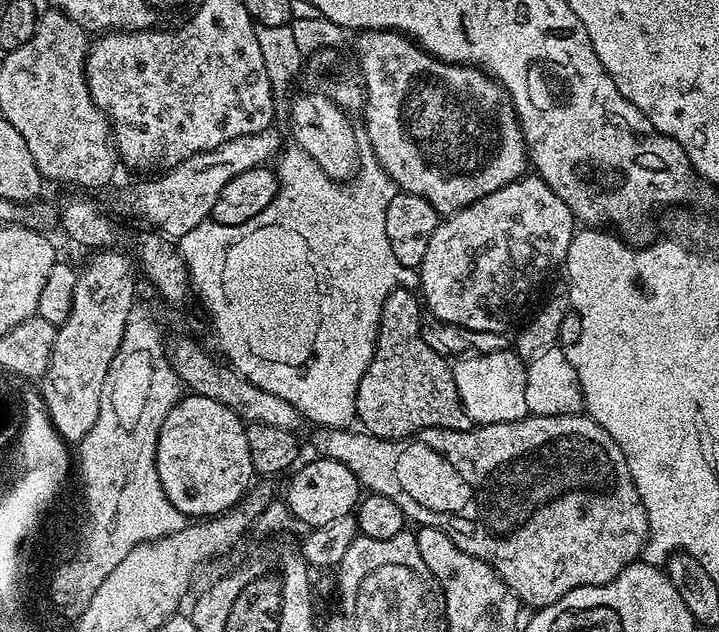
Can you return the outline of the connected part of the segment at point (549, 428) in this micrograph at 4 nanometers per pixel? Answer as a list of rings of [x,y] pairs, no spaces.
[[[529,414],[522,420],[515,420],[513,424],[485,424],[473,427],[466,432],[426,428],[423,432],[411,437],[403,446],[395,449],[392,470],[378,470],[378,490],[375,495],[387,495],[403,509],[417,508],[417,525],[442,530],[466,554],[485,560],[499,574],[502,582],[510,586],[510,590],[520,600],[521,605],[533,604],[531,607],[536,610],[554,603],[555,600],[562,598],[575,588],[610,583],[619,572],[635,565],[632,563],[636,559],[638,561],[641,559],[648,543],[648,509],[634,486],[630,466],[626,466],[626,458],[622,450],[618,450],[618,442],[614,442],[614,438],[606,434],[602,425],[587,414],[575,416]]]

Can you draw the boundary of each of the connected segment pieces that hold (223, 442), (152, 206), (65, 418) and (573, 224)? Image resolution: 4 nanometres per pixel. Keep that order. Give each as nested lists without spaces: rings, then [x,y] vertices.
[[[185,395],[169,411],[160,428],[156,439],[156,469],[166,498],[170,498],[172,505],[183,516],[211,518],[235,509],[241,503],[239,500],[243,498],[248,483],[254,479],[250,446],[246,446],[245,421],[236,416],[234,410],[222,406],[222,402],[214,402],[214,398]]]
[[[275,131],[259,132],[253,136],[236,138],[209,152],[186,158],[181,164],[169,168],[157,180],[144,180],[132,192],[128,208],[140,220],[145,220],[157,233],[168,238],[179,238],[190,234],[190,230],[201,227],[211,217],[214,202],[230,178],[251,168],[269,163],[268,159],[280,148]]]
[[[100,250],[88,265],[85,266],[76,278],[76,289],[73,292],[73,308],[63,325],[57,327],[54,350],[50,354],[48,368],[39,381],[38,392],[43,397],[47,413],[53,426],[68,442],[83,440],[86,433],[92,429],[98,418],[99,398],[101,397],[103,378],[110,369],[119,344],[123,340],[123,332],[127,322],[133,315],[132,303],[136,300],[136,276],[138,268],[133,257],[124,252]]]
[[[535,174],[522,176],[515,184],[508,184],[499,192],[491,192],[479,204],[452,214],[440,222],[430,240],[425,260],[418,275],[422,300],[427,311],[447,324],[482,332],[507,333],[512,319],[528,304],[536,287],[568,259],[570,242],[578,231],[578,221],[570,206],[554,194],[545,180]]]

